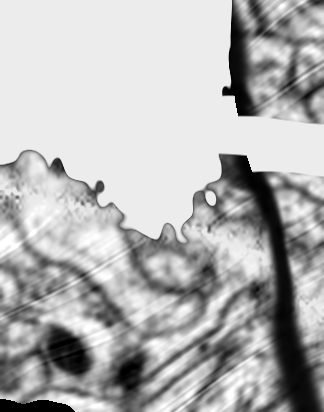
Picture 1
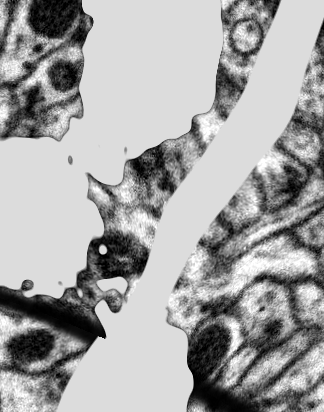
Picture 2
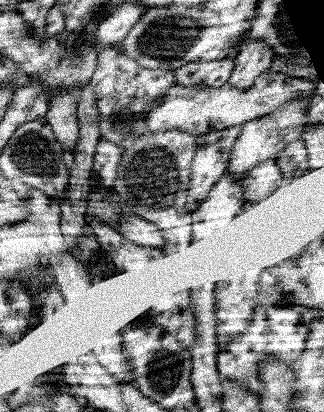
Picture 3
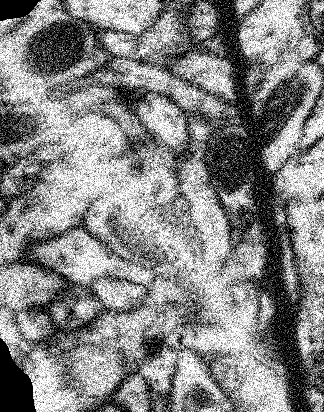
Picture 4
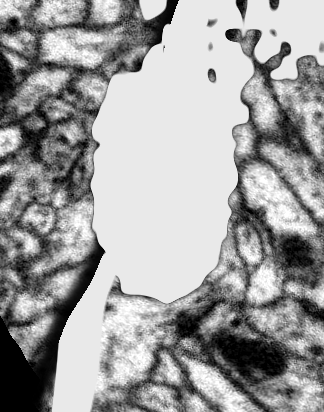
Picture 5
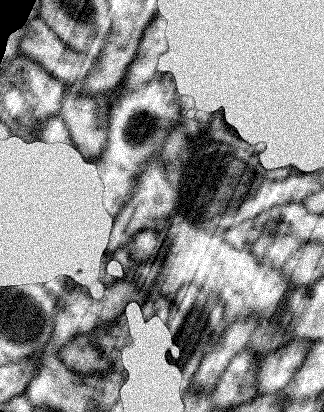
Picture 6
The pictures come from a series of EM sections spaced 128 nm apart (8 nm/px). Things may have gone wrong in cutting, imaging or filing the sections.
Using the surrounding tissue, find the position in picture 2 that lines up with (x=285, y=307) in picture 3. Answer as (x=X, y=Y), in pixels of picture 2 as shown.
(x=25, y=126)

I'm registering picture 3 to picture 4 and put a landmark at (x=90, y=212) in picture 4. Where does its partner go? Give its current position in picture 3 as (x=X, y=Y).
(x=180, y=128)

